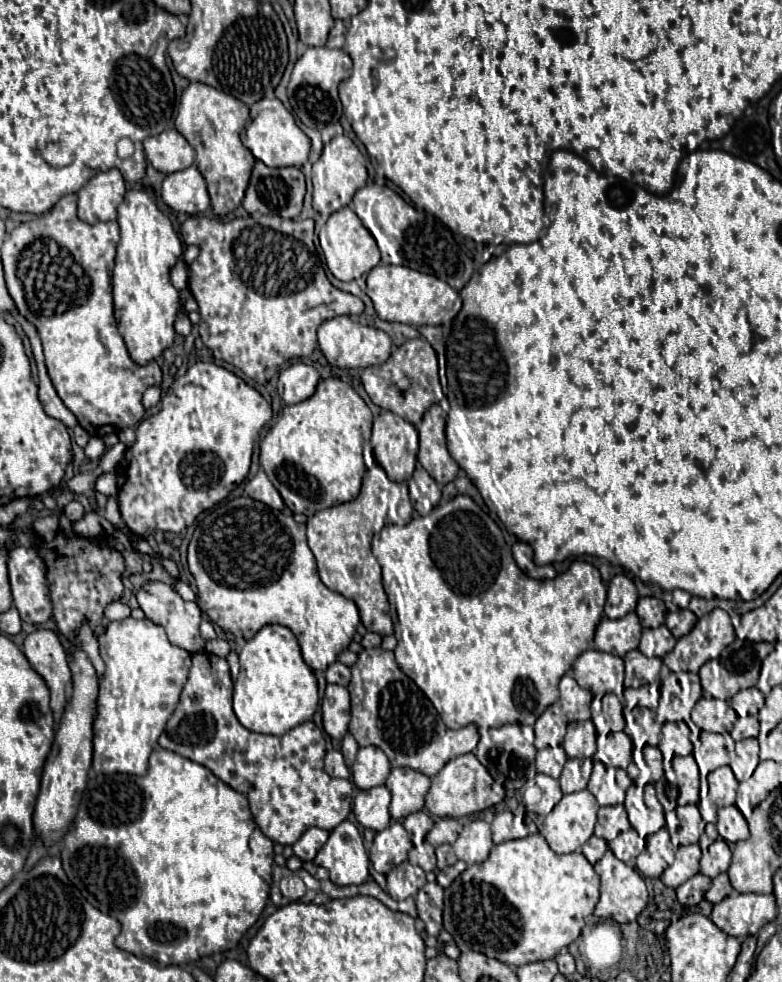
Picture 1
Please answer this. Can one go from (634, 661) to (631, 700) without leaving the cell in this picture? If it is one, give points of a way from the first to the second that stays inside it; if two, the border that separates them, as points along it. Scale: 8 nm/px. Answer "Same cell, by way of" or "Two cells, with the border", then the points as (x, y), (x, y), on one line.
Two cells, with the border (629, 688), (638, 689), (643, 685), (652, 684), (656, 681), (661, 680)

